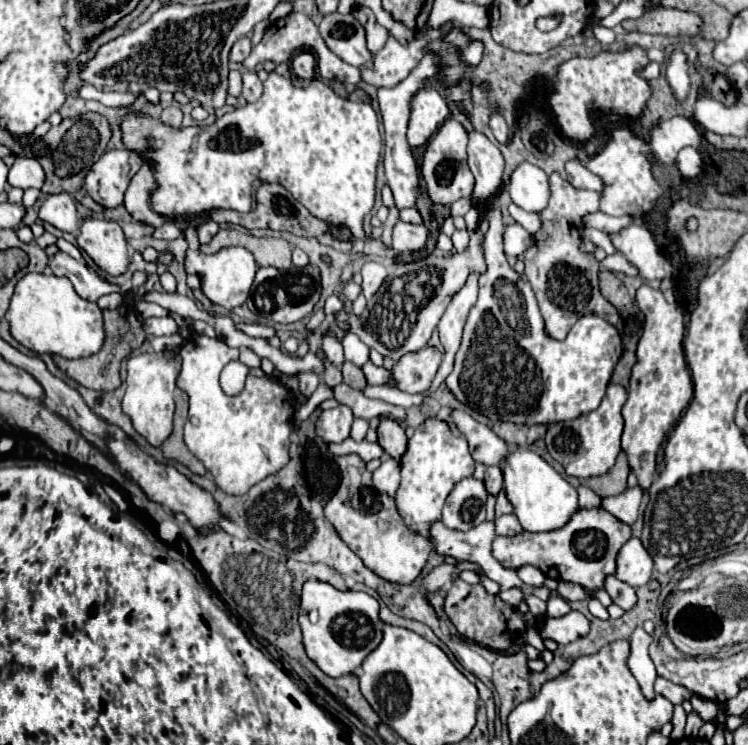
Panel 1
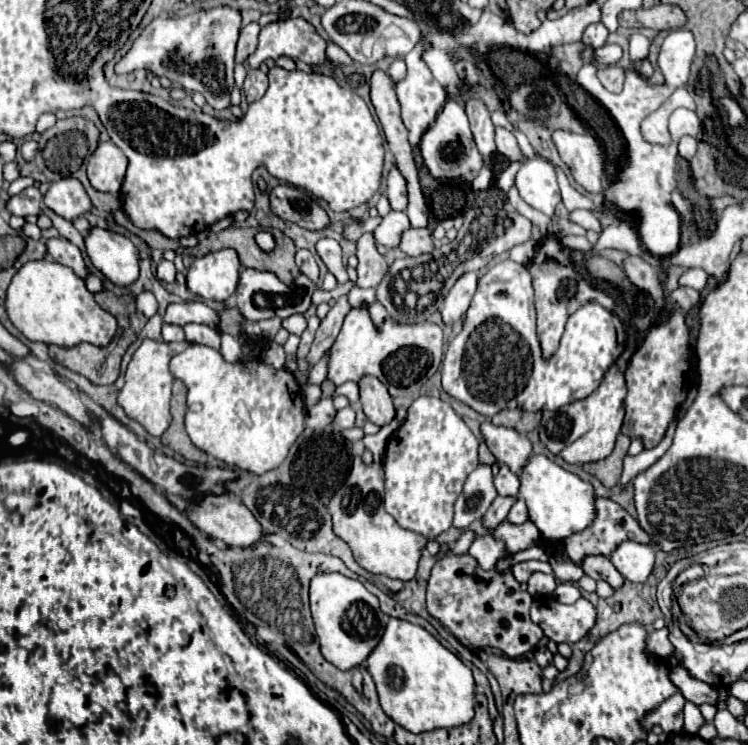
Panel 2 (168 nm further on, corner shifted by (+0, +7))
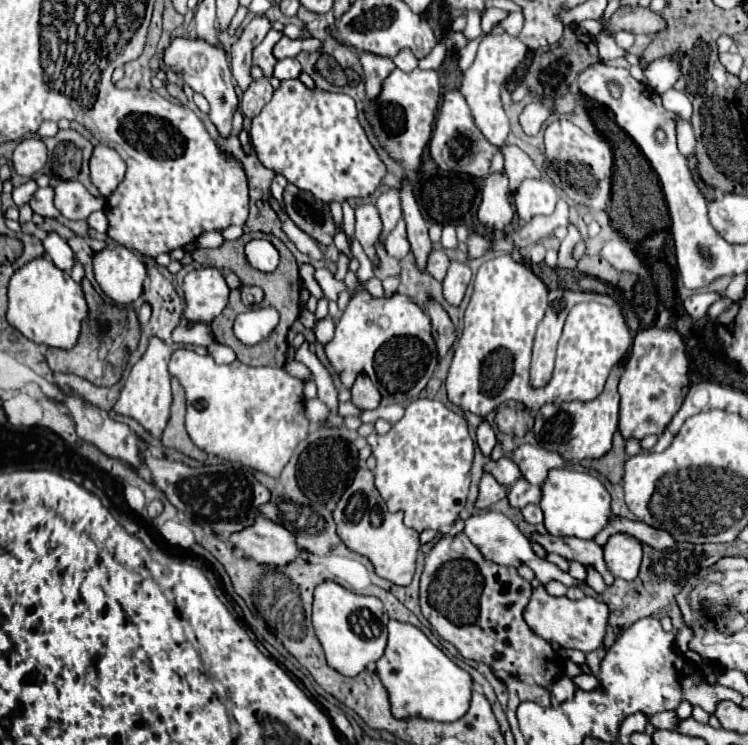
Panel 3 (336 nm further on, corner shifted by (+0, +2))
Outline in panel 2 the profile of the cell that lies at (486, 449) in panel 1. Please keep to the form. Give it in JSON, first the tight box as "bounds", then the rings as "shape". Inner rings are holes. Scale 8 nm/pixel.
{"bounds":[482,421,532,473],"shape":[[[490,421],[482,423],[482,435],[496,461],[508,465],[514,473],[520,473],[520,469],[524,469],[528,457],[532,455],[532,443],[526,437],[514,429],[492,425]]]}

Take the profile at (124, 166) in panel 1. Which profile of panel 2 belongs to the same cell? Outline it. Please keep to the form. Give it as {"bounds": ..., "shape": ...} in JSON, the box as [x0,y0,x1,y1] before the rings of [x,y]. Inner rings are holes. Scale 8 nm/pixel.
{"bounds":[88,141,128,193],"shape":[[[112,141],[98,143],[88,161],[88,179],[98,191],[118,193],[126,175],[126,167],[128,159]]]}

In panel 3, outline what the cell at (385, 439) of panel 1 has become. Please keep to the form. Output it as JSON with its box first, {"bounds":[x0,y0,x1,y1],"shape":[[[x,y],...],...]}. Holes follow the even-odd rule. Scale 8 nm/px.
{"bounds":[352,374,380,410],"shape":[[[360,374],[352,386],[352,404],[360,410],[376,410],[380,406],[380,392],[366,374]]]}

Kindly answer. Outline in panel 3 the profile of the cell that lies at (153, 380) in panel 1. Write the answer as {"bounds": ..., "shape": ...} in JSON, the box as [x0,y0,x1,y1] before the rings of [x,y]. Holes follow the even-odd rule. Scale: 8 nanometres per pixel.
{"bounds":[114,338,174,438],"shape":[[[150,338],[148,348],[144,356],[132,366],[130,376],[124,382],[124,388],[120,392],[120,398],[114,406],[116,414],[130,416],[136,422],[140,422],[154,438],[160,438],[166,424],[168,424],[168,412],[172,404],[172,392],[170,392],[170,374],[168,374],[168,362],[174,348],[166,342],[160,342],[160,338]]]}

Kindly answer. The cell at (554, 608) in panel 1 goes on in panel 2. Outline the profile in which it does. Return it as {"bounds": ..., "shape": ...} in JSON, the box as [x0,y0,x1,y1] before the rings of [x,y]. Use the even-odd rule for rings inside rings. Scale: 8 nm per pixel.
{"bounds":[556,583,582,603],"shape":[[[560,583],[556,587],[556,599],[560,603],[574,603],[578,601],[582,595],[580,595],[580,589],[574,585],[574,583]]]}

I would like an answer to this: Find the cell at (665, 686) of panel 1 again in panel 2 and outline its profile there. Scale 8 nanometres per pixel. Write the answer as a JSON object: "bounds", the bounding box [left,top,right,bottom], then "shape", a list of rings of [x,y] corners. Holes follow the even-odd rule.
{"bounds":[670,669,718,707],"shape":[[[674,669],[670,679],[680,689],[680,693],[688,701],[692,701],[694,705],[710,703],[710,705],[716,707],[716,703],[718,703],[718,689],[712,689],[712,685],[708,685],[704,681],[696,681],[686,669]]]}

